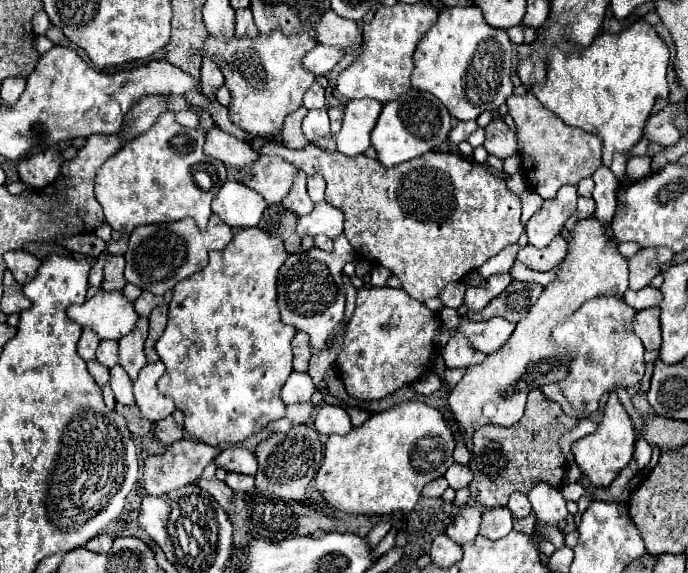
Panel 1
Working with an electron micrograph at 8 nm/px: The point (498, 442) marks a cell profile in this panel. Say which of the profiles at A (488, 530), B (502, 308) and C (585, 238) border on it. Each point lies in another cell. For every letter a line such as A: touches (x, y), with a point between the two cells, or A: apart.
A: touches (497, 507)
B: apart
C: touches (517, 421)

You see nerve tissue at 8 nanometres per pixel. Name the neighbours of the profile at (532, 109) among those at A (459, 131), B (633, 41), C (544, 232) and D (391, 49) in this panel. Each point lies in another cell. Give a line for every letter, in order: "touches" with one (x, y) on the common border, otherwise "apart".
A: apart
B: touches (570, 124)
C: touches (558, 190)
D: apart

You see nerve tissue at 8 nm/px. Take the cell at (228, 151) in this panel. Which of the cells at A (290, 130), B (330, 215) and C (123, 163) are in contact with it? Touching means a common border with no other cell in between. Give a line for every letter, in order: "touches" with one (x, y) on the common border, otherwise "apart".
A: apart
B: apart
C: touches (211, 156)

